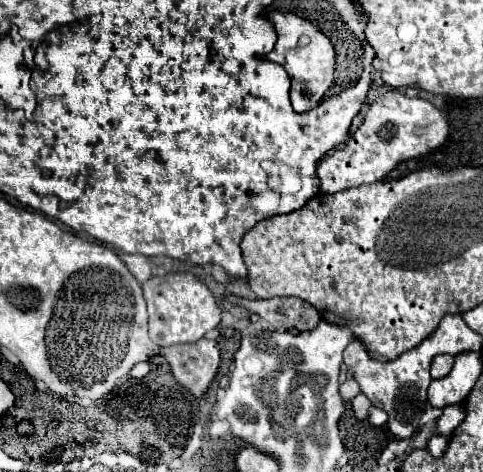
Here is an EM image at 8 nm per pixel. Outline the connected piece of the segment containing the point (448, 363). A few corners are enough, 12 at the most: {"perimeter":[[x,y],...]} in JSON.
{"perimeter":[[434,357],[432,379],[448,375],[454,357]]}

